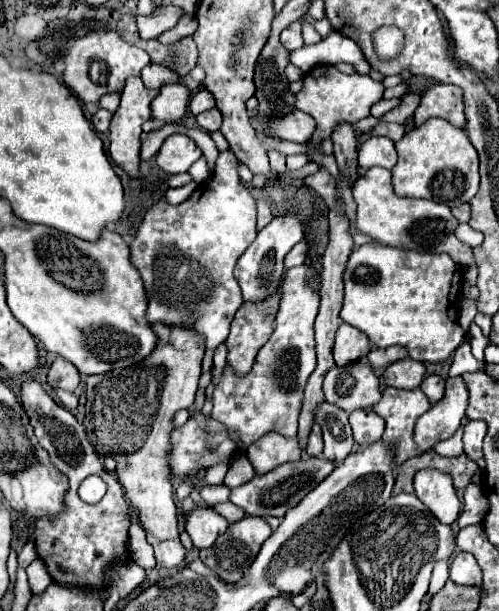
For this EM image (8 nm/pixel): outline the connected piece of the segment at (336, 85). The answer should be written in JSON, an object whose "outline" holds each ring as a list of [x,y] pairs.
{"outline":[[[331,64],[315,66],[303,76],[303,88],[297,92],[297,110],[307,112],[315,118],[317,130],[315,130],[315,140],[311,140],[315,146],[323,140],[329,138],[331,130],[339,122],[357,122],[365,116],[369,116],[369,110],[375,102],[383,98],[385,86],[377,80],[373,80],[369,74],[343,74]]]}

